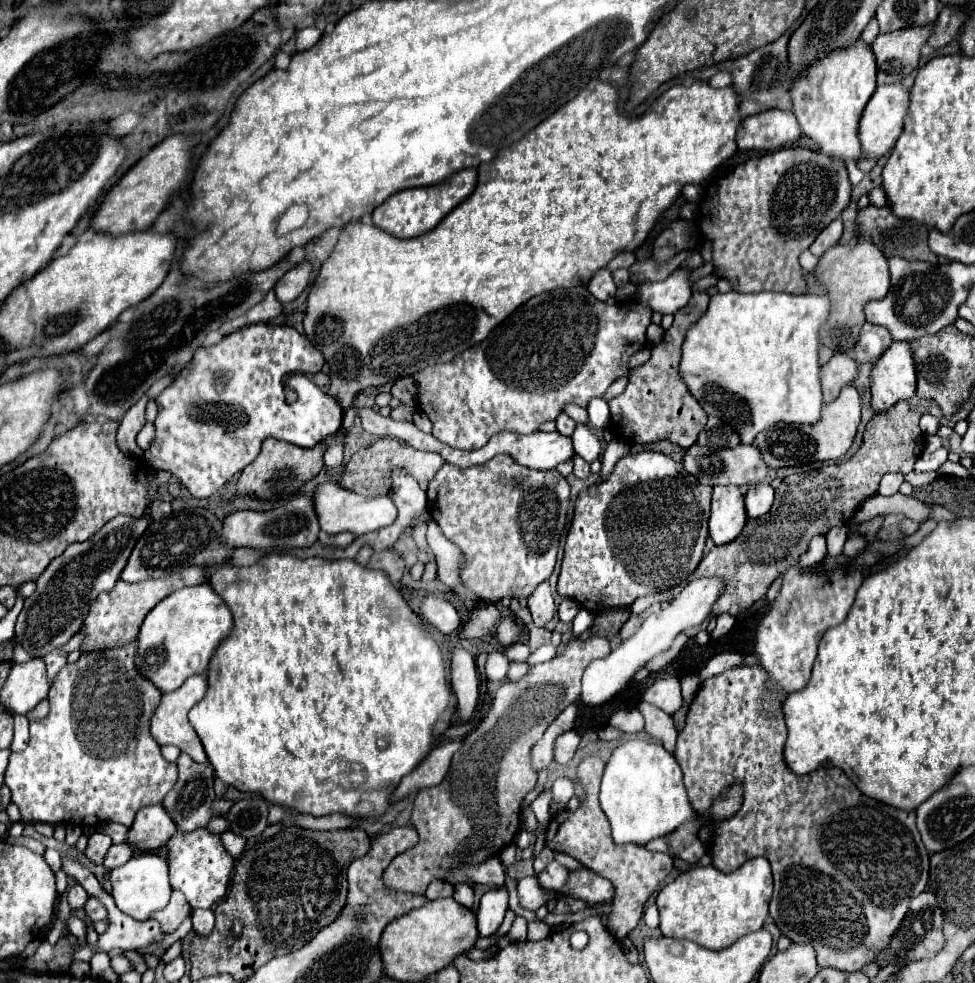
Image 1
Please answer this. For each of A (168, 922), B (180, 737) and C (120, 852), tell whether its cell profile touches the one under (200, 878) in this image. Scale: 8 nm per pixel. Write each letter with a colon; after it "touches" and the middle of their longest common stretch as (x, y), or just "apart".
A: touches (184, 896)
B: apart
C: apart

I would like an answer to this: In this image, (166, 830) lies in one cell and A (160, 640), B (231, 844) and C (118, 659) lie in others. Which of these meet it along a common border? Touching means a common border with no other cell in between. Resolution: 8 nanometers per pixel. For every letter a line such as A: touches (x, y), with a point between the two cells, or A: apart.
A: apart
B: apart
C: touches (139, 811)

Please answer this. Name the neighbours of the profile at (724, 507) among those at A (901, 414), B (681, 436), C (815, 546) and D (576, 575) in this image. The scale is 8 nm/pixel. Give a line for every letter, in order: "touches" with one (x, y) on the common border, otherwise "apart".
A: touches (736, 536)
B: apart
C: apart
D: touches (710, 511)

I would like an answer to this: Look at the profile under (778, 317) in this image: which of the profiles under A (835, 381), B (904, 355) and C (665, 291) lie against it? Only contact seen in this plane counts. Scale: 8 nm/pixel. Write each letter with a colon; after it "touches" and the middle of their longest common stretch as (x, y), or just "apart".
A: touches (820, 385)
B: apart
C: apart

